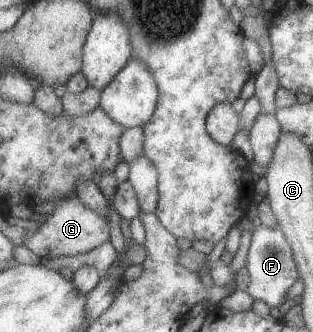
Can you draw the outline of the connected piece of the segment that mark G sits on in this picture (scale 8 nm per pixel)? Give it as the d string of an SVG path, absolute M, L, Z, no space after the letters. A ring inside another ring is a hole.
M76 196L61 199L55 202L55 209L48 215L47 220L41 223L37 230L28 232L27 236L24 236L23 246L39 258L47 255L75 256L89 252L103 244L109 238L109 225L107 224L107 220L89 210Z

